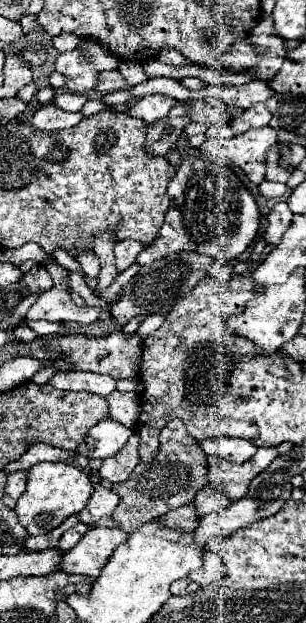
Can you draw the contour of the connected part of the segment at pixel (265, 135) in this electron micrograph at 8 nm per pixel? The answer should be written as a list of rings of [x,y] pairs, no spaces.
[[[265,126],[259,130],[249,130],[245,134],[233,136],[229,140],[207,138],[199,146],[199,154],[213,160],[231,160],[239,166],[249,182],[261,184],[263,178],[263,158],[267,154],[267,146],[275,146],[277,136],[275,130]]]

